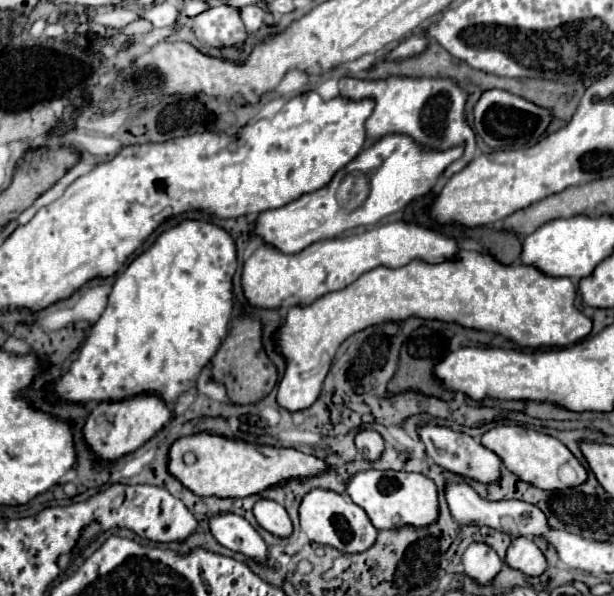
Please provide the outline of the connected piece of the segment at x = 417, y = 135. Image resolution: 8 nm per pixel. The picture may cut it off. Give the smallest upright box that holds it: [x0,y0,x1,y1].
[339,79,475,177]

